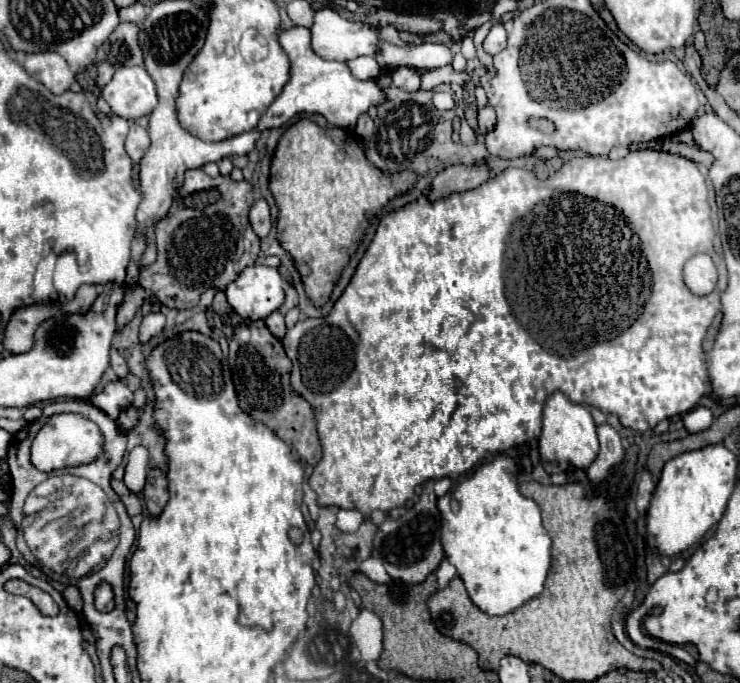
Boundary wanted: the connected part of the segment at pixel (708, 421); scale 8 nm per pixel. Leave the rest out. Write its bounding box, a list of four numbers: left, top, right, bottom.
[684,407,714,433]

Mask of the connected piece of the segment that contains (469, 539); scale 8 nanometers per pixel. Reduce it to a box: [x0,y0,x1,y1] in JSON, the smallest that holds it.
[438,455,550,615]

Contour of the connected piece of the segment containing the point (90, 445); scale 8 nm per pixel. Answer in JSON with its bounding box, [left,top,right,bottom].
[32,413,104,471]

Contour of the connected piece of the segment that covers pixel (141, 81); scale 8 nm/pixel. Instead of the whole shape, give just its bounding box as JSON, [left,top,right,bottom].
[102,67,156,119]

